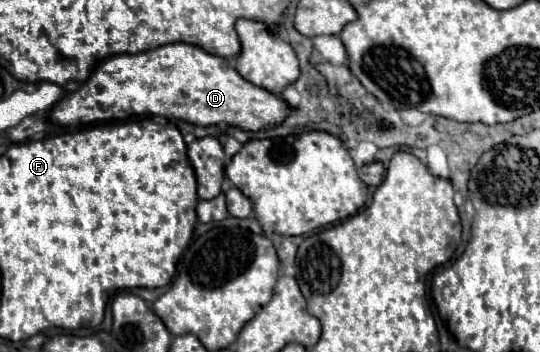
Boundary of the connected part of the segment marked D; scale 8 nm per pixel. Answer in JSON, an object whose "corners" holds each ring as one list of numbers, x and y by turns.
{"corners":[[169,43,145,53,125,53,103,61,79,89,67,93,51,109,51,121,75,127,149,113,193,125,227,123,243,131,259,131,281,125,291,115,291,105,279,95,247,83,229,59,205,53,195,45]]}

